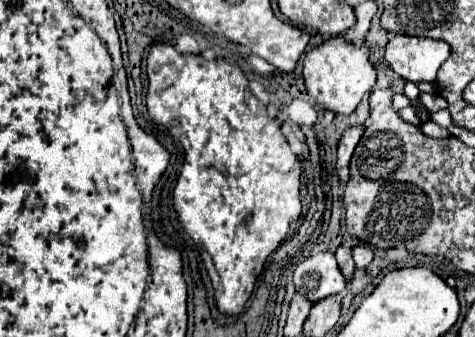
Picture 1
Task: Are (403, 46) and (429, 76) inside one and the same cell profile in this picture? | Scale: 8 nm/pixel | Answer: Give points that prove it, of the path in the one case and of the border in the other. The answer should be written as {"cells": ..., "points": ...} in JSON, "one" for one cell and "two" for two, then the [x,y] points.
{"cells":"one","points":[[419,56]]}

